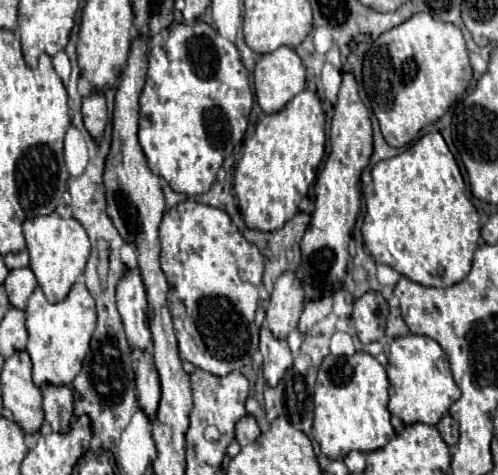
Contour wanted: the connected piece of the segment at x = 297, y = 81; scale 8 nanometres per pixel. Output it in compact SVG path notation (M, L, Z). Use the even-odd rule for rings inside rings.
M292 47L262 55L254 67L256 101L264 113L280 111L304 87L306 67Z

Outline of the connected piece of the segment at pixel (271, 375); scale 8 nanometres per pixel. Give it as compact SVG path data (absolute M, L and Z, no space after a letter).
M260 327L260 353L264 357L264 377L268 385L276 385L292 365L292 353L284 339L276 339L270 329Z

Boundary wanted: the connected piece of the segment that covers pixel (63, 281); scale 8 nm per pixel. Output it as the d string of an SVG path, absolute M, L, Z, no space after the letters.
M58 211L26 219L22 223L22 229L26 237L26 249L30 253L30 269L34 271L38 285L42 287L48 301L62 301L88 261L90 239L86 235L86 229L74 217L64 219Z

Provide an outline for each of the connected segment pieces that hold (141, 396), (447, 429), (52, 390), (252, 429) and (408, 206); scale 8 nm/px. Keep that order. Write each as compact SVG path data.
M144 351L140 359L140 369L136 375L136 397L140 409L148 415L150 421L154 421L160 403L160 381L150 351Z
M444 415L444 417L442 417L442 421L438 423L438 431L440 431L442 439L444 439L450 447L456 445L456 441L458 441L458 423L456 423L450 415Z
M44 385L42 387L42 407L46 421L52 425L52 431L68 431L68 425L74 417L72 413L72 391L68 385Z
M246 415L246 417L242 417L236 423L236 441L242 447L248 445L248 443L252 443L258 435L260 435L260 429L258 429L258 423L256 423L256 417L254 415Z
M438 131L422 135L422 139L404 153L376 163L372 169L372 183L363 189L362 196L366 201L363 242L376 263L390 265L410 281L426 287L450 287L470 273L472 255L480 239L480 219L476 207L466 197L466 185L458 163Z

